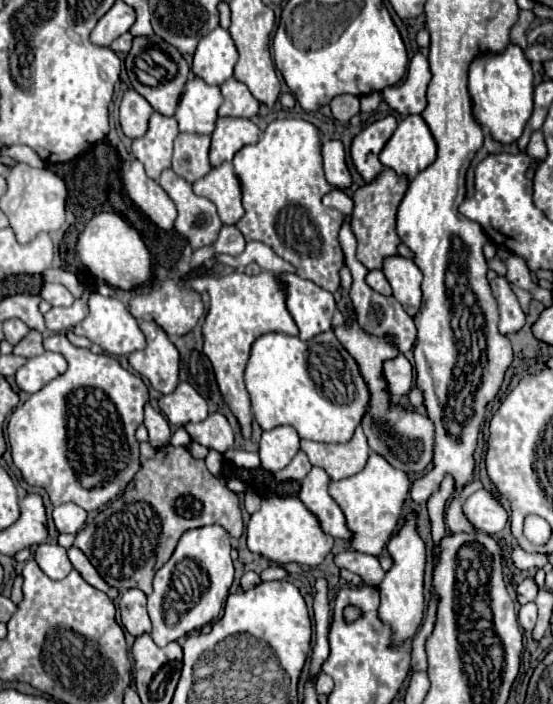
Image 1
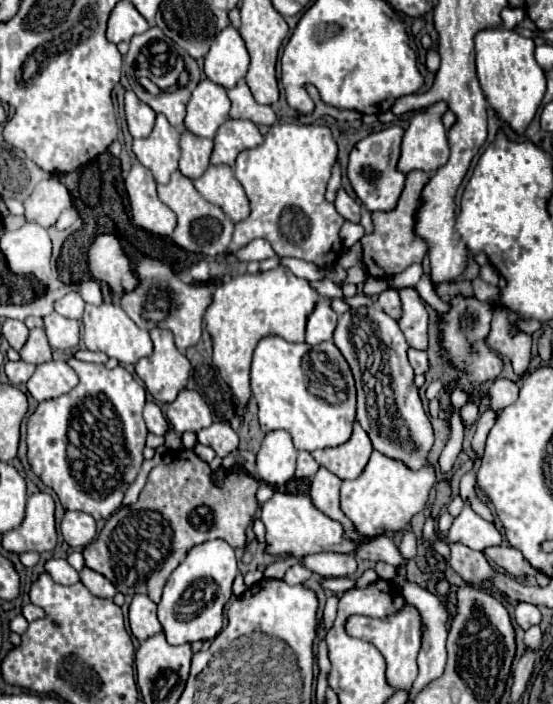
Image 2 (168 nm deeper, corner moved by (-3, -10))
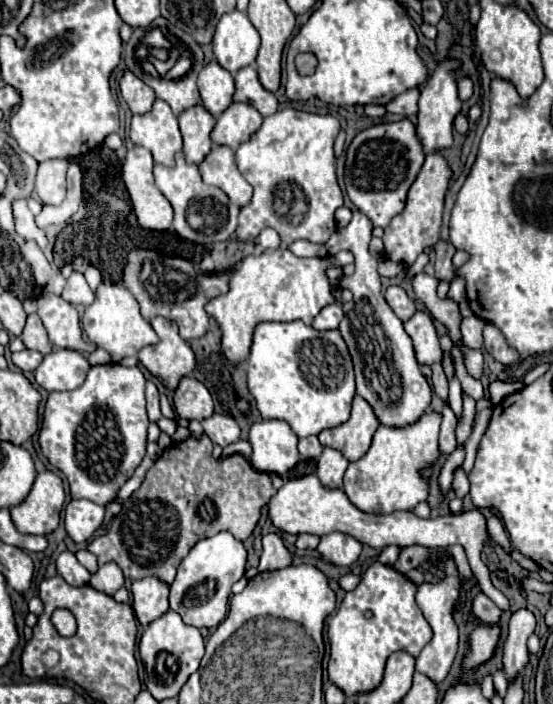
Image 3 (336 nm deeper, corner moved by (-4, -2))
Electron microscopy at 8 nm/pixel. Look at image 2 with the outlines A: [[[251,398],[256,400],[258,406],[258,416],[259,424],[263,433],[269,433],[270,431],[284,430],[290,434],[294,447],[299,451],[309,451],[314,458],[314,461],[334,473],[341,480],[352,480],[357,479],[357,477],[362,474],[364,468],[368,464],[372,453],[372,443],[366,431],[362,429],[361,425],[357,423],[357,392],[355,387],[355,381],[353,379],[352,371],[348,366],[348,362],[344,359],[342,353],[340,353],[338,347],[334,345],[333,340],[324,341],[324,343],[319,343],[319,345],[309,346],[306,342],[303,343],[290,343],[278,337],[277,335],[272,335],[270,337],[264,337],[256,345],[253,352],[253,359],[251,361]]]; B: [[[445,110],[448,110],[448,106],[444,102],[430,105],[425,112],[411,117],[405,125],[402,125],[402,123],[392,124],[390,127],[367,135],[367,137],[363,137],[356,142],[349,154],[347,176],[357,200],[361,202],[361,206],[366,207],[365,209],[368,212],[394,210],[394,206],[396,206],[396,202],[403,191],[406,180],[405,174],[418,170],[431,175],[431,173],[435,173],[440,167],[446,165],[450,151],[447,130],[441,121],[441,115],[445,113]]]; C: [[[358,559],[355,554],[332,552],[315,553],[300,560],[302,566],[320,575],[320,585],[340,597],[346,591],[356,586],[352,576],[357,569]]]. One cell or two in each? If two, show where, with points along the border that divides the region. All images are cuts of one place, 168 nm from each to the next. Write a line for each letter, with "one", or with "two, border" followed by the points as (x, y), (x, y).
A: two, border (356, 422), (352, 426), (349, 437), (344, 442), (336, 446), (317, 448), (311, 452)
B: two, border (404, 125), (396, 168), (405, 173)
C: two, border (322, 578), (326, 576), (349, 576), (351, 578)

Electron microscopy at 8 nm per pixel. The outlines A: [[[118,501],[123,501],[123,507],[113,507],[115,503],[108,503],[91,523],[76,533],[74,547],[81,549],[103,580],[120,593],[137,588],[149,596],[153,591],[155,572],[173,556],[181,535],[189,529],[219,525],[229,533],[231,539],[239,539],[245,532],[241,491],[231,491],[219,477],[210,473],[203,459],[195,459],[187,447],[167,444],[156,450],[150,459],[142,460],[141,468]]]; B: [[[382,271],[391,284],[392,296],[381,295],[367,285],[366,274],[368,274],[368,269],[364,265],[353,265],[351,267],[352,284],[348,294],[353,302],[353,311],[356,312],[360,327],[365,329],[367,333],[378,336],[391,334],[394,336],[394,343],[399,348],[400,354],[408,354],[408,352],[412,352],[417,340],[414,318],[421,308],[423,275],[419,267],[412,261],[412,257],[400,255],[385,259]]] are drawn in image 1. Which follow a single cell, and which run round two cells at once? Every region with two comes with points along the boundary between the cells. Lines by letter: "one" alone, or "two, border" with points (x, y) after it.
A: one
B: two, border (391, 296), (402, 308), (413, 318)

